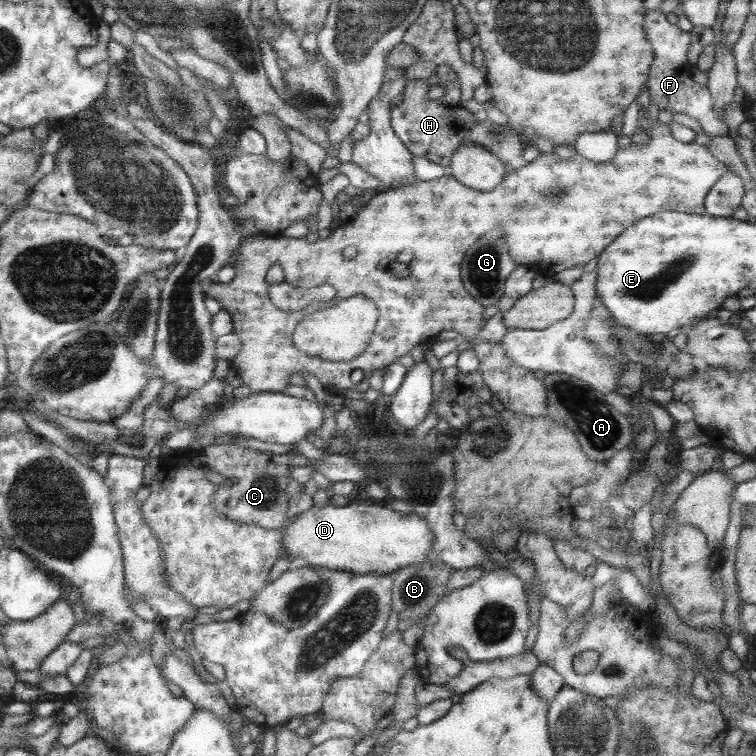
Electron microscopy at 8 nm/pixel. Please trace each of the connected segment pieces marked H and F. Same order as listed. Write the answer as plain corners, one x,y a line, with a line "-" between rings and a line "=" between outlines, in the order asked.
426,78
406,81
401,94
401,102
390,110
390,126
395,136
406,146
408,152
415,157
426,158
429,162
448,166
451,152
459,148
459,144
469,142
475,146
485,148
493,156
497,156
506,174
523,166
521,157
526,144
511,127
492,123
484,116
477,117
477,121
463,121
452,116
450,108
442,106
438,100
429,100
427,92
429,88
=
658,9
646,10
643,33
652,50
652,61
645,84
649,103
655,104
657,110
668,110
671,114
681,113
697,119
701,129
711,137
727,135
727,125
714,113
714,103
707,87
691,79
693,65
685,59
690,34
669,24
665,19
665,14

